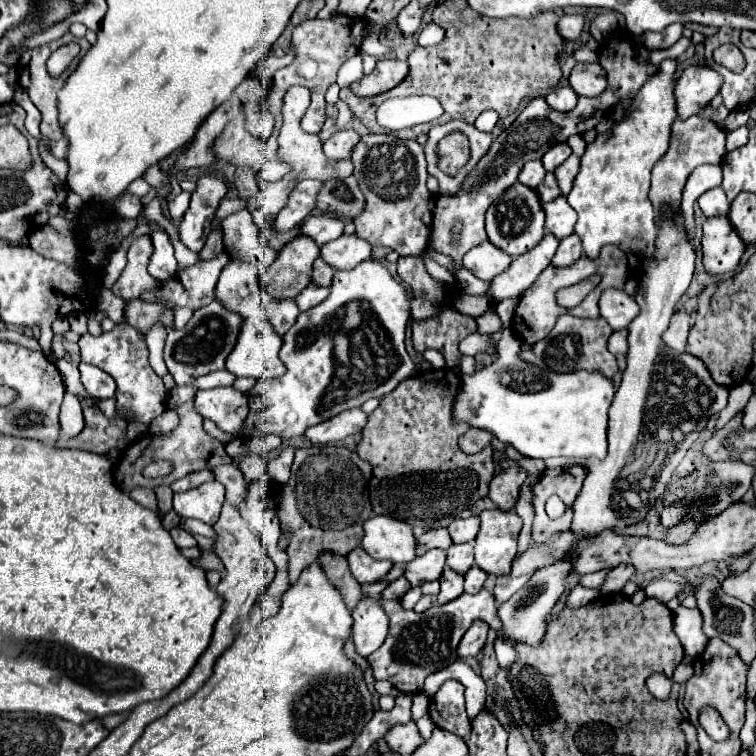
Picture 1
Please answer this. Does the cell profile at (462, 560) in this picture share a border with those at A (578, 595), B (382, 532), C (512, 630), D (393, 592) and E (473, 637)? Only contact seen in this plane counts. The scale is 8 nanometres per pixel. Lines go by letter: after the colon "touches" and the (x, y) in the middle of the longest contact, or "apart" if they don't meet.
A: apart
B: apart
C: apart
D: apart
E: apart

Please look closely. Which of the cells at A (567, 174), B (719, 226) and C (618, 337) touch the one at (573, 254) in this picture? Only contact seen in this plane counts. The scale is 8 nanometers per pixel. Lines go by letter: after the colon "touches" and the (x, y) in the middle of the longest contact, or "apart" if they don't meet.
A: apart
B: apart
C: apart

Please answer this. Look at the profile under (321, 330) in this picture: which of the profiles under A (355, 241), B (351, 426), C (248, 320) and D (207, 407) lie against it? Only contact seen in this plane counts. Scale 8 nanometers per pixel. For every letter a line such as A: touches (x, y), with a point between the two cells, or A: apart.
A: touches (355, 266)
B: touches (331, 417)
C: touches (282, 362)
D: touches (243, 428)

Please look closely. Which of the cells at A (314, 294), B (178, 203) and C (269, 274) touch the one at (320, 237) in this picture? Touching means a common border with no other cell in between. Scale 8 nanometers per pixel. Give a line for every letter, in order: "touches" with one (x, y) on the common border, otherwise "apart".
A: apart
B: apart
C: touches (310, 238)

